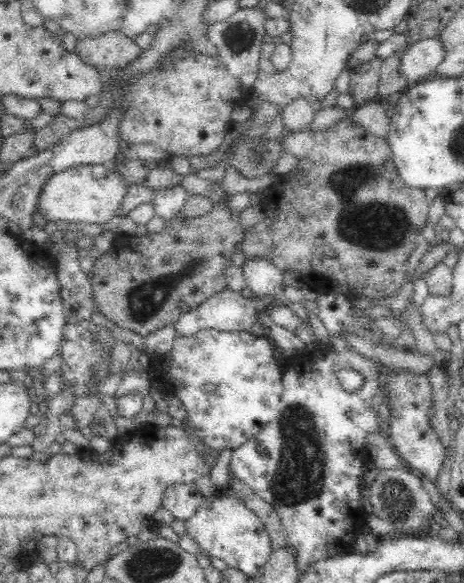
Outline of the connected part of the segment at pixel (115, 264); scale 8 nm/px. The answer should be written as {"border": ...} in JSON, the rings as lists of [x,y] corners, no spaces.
{"border":[[[227,200],[216,202],[208,215],[187,218],[180,212],[173,219],[165,223],[165,228],[159,233],[148,233],[143,237],[143,259],[141,259],[141,235],[131,235],[127,239],[127,261],[125,261],[125,245],[111,249],[94,259],[94,265],[88,272],[88,280],[92,285],[94,308],[104,315],[110,323],[123,329],[135,331],[145,337],[157,329],[167,325],[174,325],[181,315],[197,307],[203,306],[205,301],[222,289],[227,290],[228,284],[224,280],[225,271],[233,261],[233,255],[239,250],[243,242],[246,229],[242,227],[239,214],[229,211]]]}

